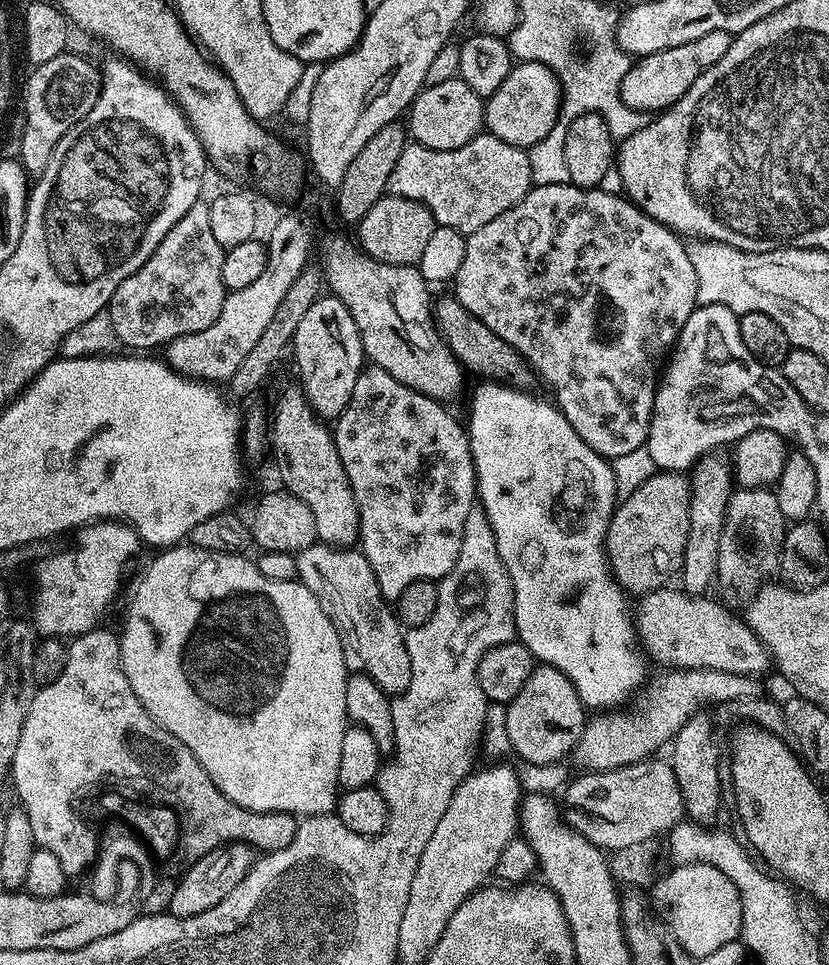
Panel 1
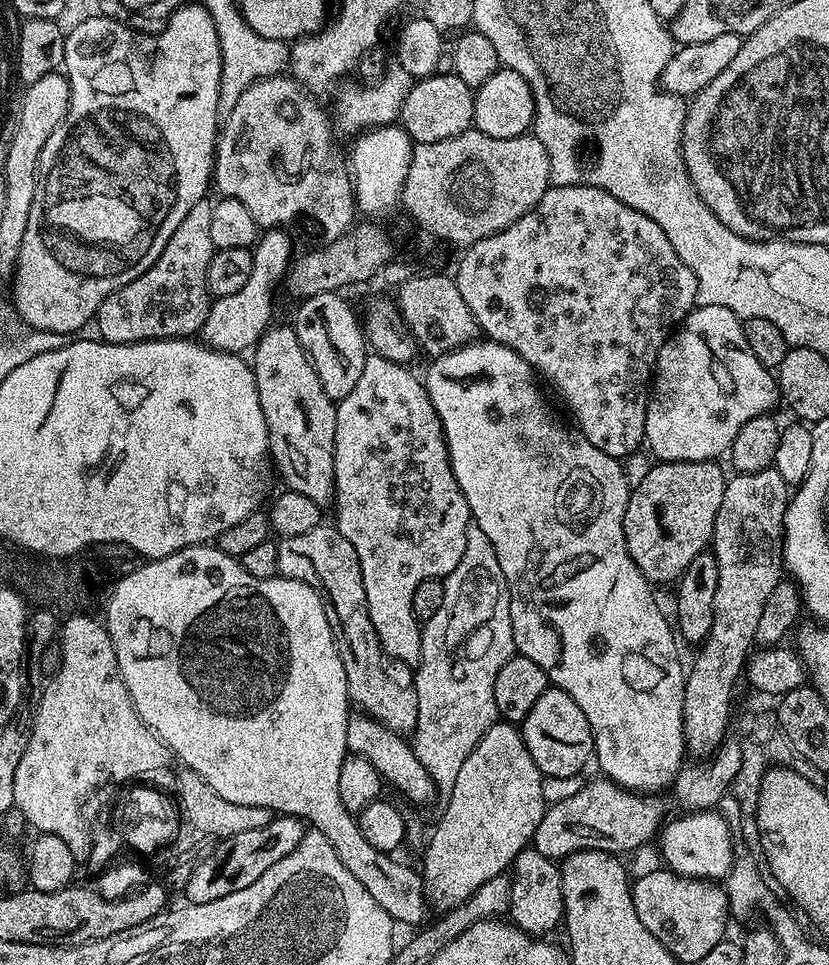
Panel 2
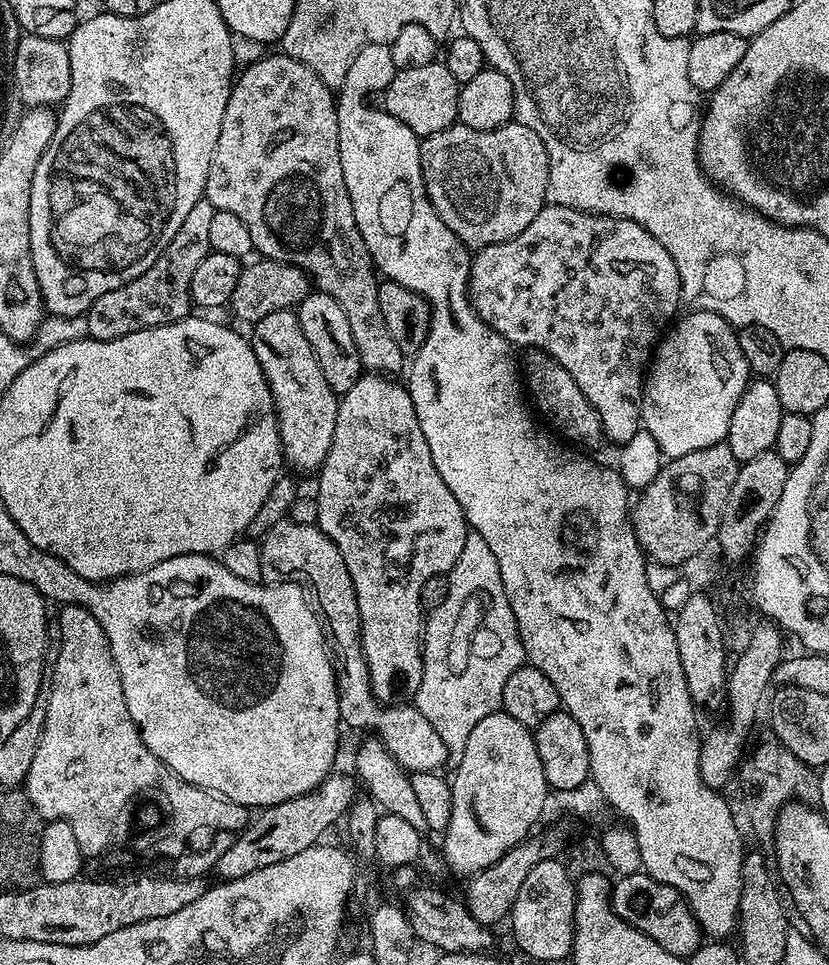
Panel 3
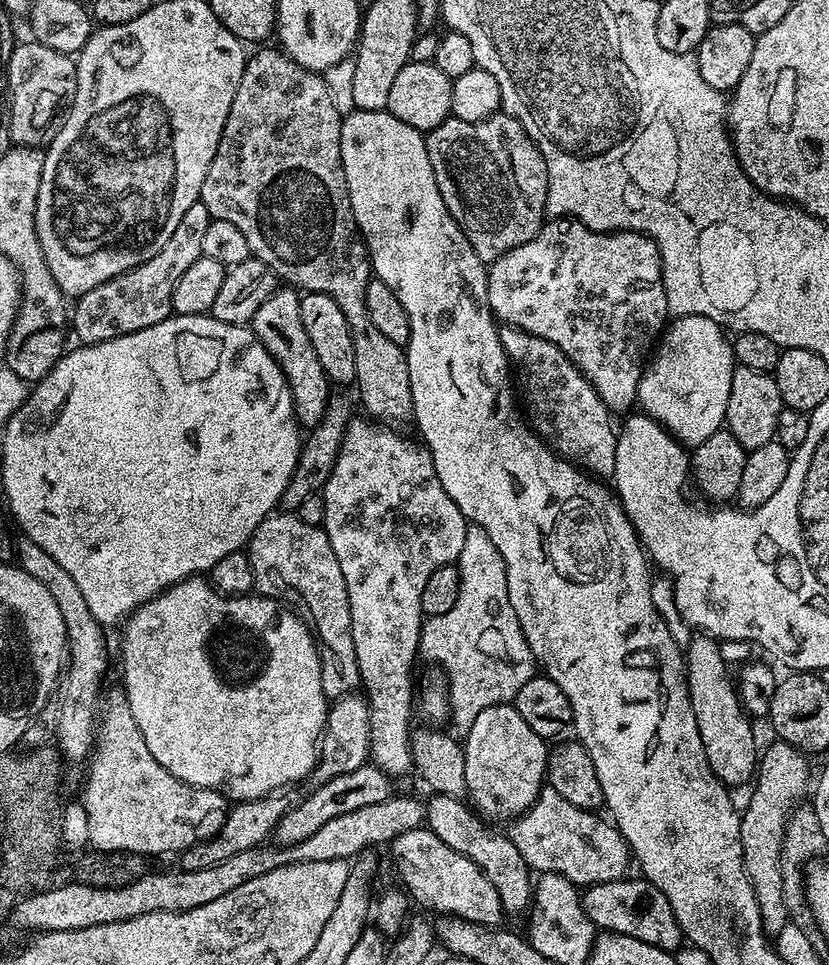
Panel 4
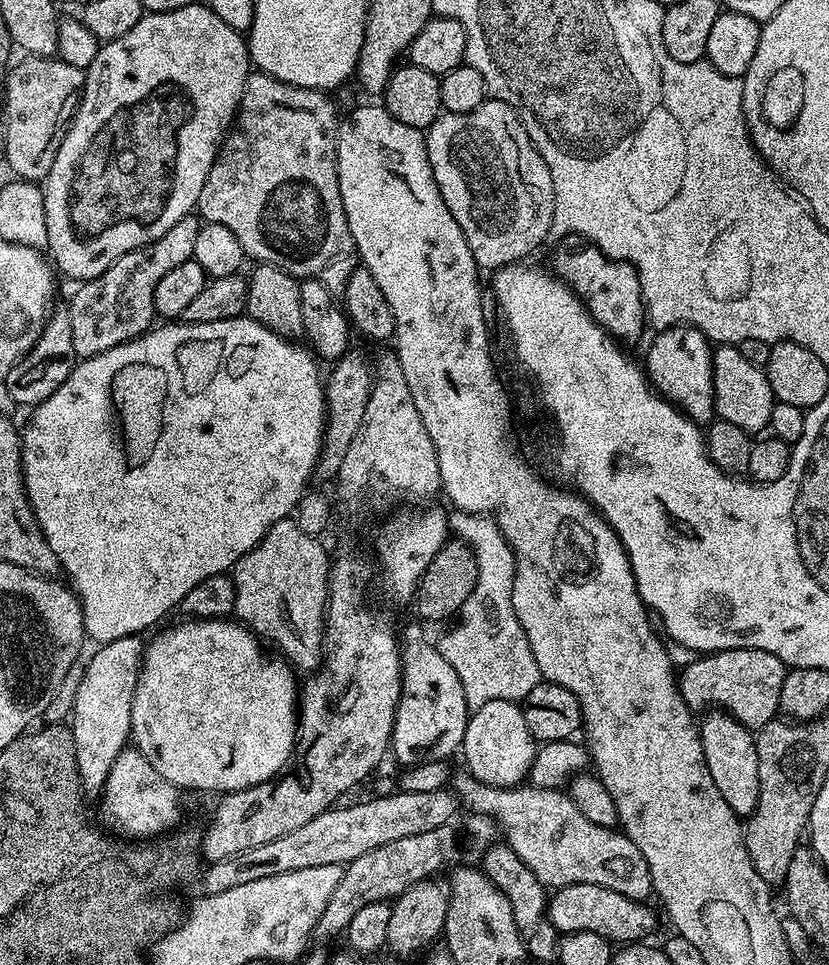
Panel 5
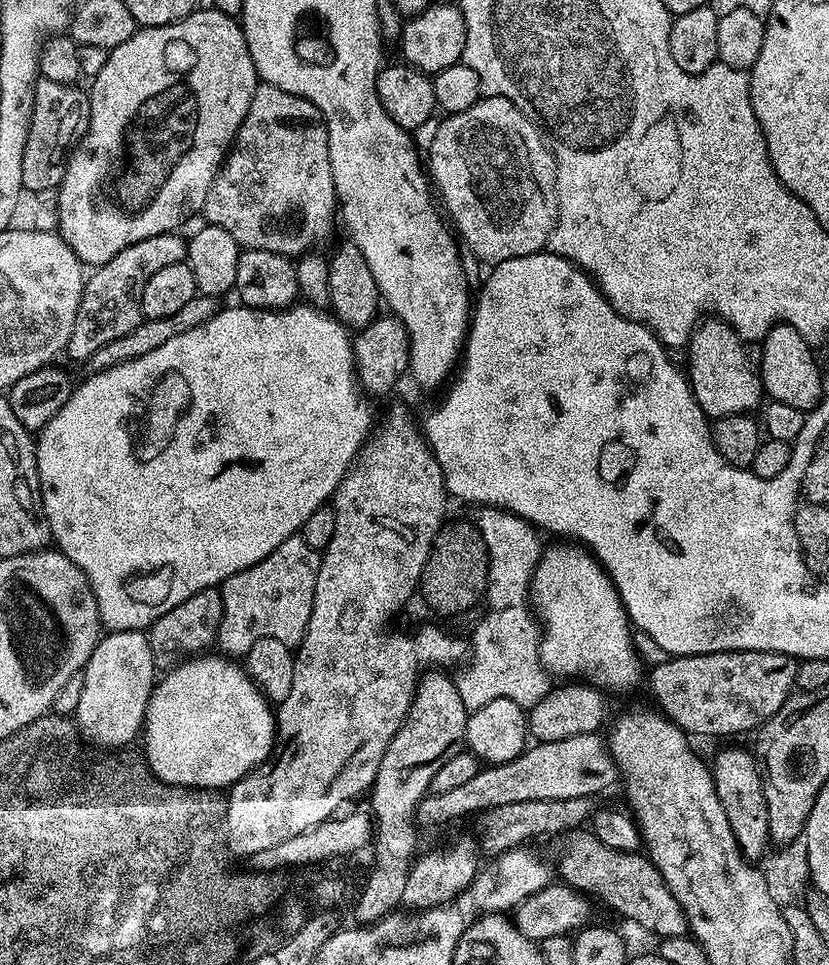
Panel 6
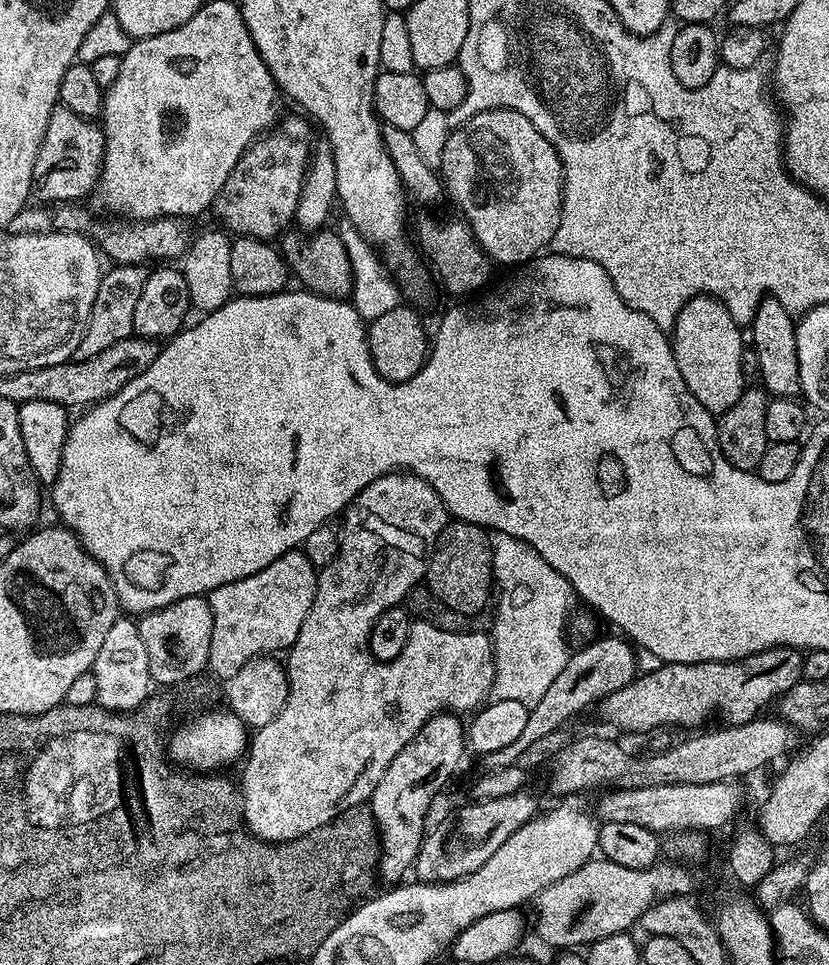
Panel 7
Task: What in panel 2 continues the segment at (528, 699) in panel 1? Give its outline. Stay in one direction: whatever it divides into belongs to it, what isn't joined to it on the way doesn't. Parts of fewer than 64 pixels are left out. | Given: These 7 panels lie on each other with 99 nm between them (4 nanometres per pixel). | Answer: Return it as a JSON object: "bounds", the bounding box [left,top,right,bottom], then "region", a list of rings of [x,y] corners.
{"bounds":[519,686,594,778],"region":[[[550,686],[534,702],[530,714],[519,725],[522,738],[526,742],[526,750],[530,750],[530,758],[538,766],[544,776],[569,778],[585,771],[588,760],[594,756],[594,738],[590,730],[590,722],[586,722],[586,714],[578,707],[578,702],[566,694],[566,690]]]}

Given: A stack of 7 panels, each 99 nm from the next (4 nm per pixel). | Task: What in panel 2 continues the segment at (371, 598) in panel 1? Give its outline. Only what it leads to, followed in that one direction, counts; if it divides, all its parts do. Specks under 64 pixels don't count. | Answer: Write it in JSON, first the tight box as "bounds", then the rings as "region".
{"bounds":[276,522,418,734],"region":[[[321,522],[314,530],[306,530],[306,534],[285,536],[276,545],[278,550],[278,573],[285,580],[297,580],[310,586],[320,595],[322,606],[326,610],[326,618],[332,627],[332,633],[338,646],[338,654],[342,658],[342,666],[346,670],[346,686],[349,701],[359,711],[367,712],[378,722],[382,722],[390,730],[401,734],[413,731],[418,722],[418,698],[415,687],[399,688],[388,673],[386,655],[378,642],[378,634],[374,634],[374,622],[370,622],[370,610],[366,606],[366,589],[362,586],[362,566],[358,566],[358,554],[354,554],[354,546],[342,538],[342,534],[328,522]]]}

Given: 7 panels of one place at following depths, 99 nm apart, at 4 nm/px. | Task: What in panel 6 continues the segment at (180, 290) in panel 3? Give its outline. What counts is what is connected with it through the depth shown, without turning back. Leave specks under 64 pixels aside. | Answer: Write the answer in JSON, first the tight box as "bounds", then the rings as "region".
{"bounds":[66,231,188,362],"region":[[[170,231],[154,238],[142,238],[142,242],[134,242],[114,254],[110,262],[99,265],[93,271],[96,273],[85,279],[82,302],[78,306],[78,318],[74,318],[74,330],[70,330],[66,356],[86,362],[95,352],[102,350],[102,346],[114,342],[114,338],[122,338],[122,334],[130,334],[130,330],[145,319],[140,303],[146,282],[150,282],[158,270],[181,263],[188,255],[188,240],[176,235],[180,234]]]}

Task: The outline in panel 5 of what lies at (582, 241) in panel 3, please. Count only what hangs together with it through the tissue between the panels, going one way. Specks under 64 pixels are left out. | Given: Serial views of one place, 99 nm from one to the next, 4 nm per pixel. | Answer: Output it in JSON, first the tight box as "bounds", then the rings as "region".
{"bounds":[555,246,646,341],"region":[[[595,246],[568,248],[556,260],[555,271],[588,306],[588,313],[617,341],[636,340],[646,329],[644,299],[636,268],[627,260],[614,261]]]}

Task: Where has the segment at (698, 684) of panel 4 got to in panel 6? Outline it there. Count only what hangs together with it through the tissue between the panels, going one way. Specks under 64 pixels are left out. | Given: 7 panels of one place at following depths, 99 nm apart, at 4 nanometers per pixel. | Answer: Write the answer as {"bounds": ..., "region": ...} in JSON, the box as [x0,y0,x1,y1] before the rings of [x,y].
{"bounds":[710,748,770,861],"region":[[[728,748],[721,756],[710,760],[710,767],[718,802],[722,802],[722,810],[726,810],[726,819],[730,822],[730,830],[734,830],[740,853],[747,860],[759,861],[759,856],[763,857],[770,848],[770,814],[766,814],[764,777],[760,774],[760,765],[755,755],[749,749],[747,752],[744,748]]]}

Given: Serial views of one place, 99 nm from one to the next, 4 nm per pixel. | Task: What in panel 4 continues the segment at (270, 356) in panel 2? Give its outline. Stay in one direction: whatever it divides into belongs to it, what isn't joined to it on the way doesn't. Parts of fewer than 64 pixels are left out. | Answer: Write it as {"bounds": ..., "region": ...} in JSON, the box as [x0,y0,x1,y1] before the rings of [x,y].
{"bounds":[250,286,330,426],"region":[[[280,286],[254,314],[250,325],[252,333],[266,346],[268,353],[278,362],[282,374],[292,391],[292,404],[296,407],[296,419],[301,425],[313,426],[319,423],[328,405],[330,381],[318,360],[310,337],[302,322],[301,293],[291,286]]]}

